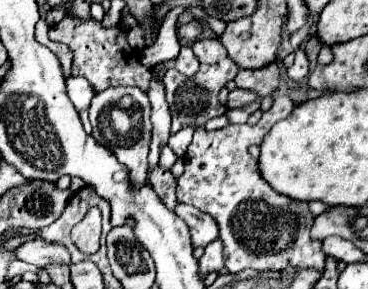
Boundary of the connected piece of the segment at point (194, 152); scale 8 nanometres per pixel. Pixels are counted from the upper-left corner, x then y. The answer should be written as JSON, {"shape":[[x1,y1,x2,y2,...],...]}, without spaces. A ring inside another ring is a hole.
{"shape":[[287,93,275,95,273,107,261,115,261,119,255,125,227,125,217,131,205,131,197,129,193,135,191,145,185,153,185,171,177,181,177,201,195,205,197,209,213,215,219,223,219,237,225,245,225,267,231,273,239,273,247,267,257,271,285,271,287,267,303,267,303,269,315,269,323,271,325,265,325,253,321,251,321,241,313,241,309,237,309,229,313,225,313,215,307,209,307,203,291,199,287,195,279,195,273,191,273,187,261,179,257,159,249,155,251,145,261,145,263,137,271,131,271,127,281,121,283,117,291,115,293,101]]}

